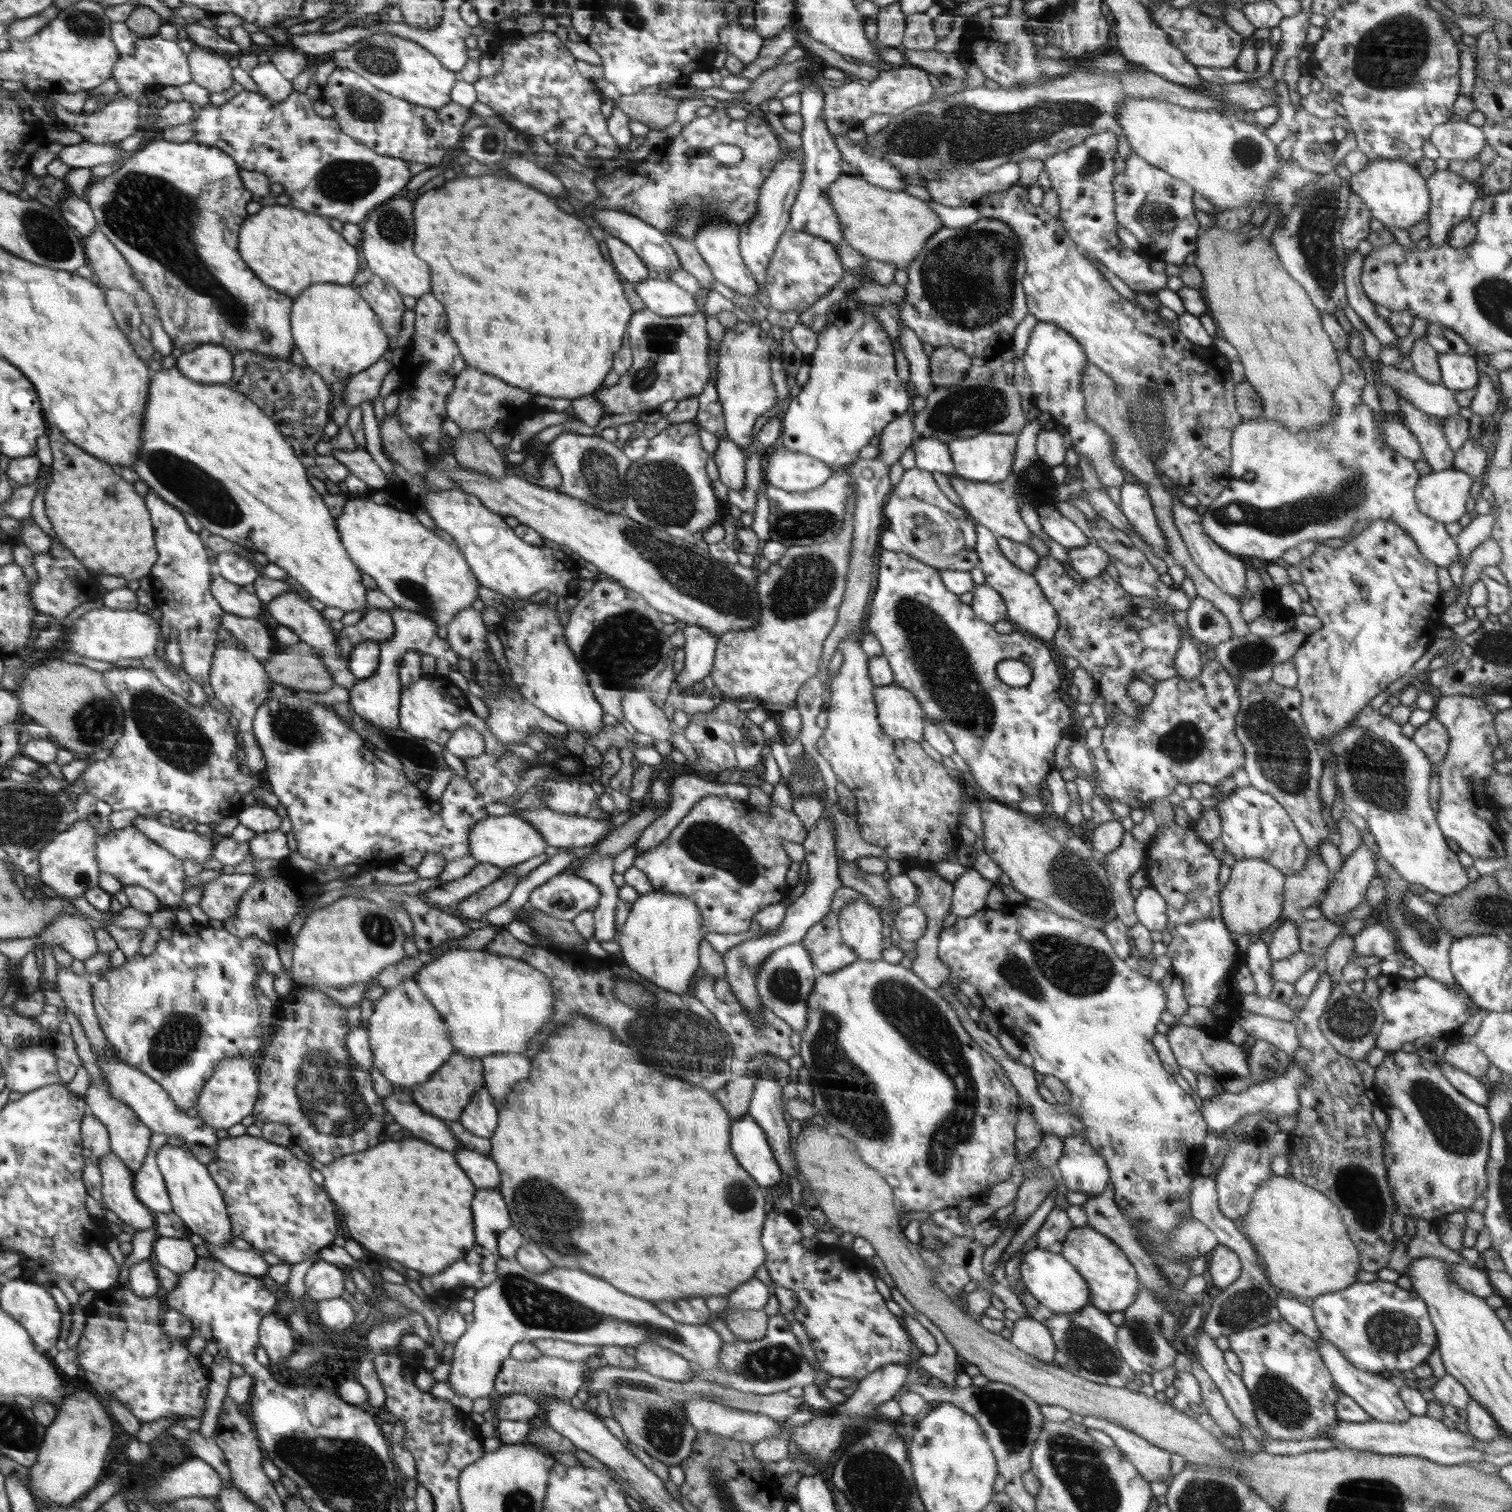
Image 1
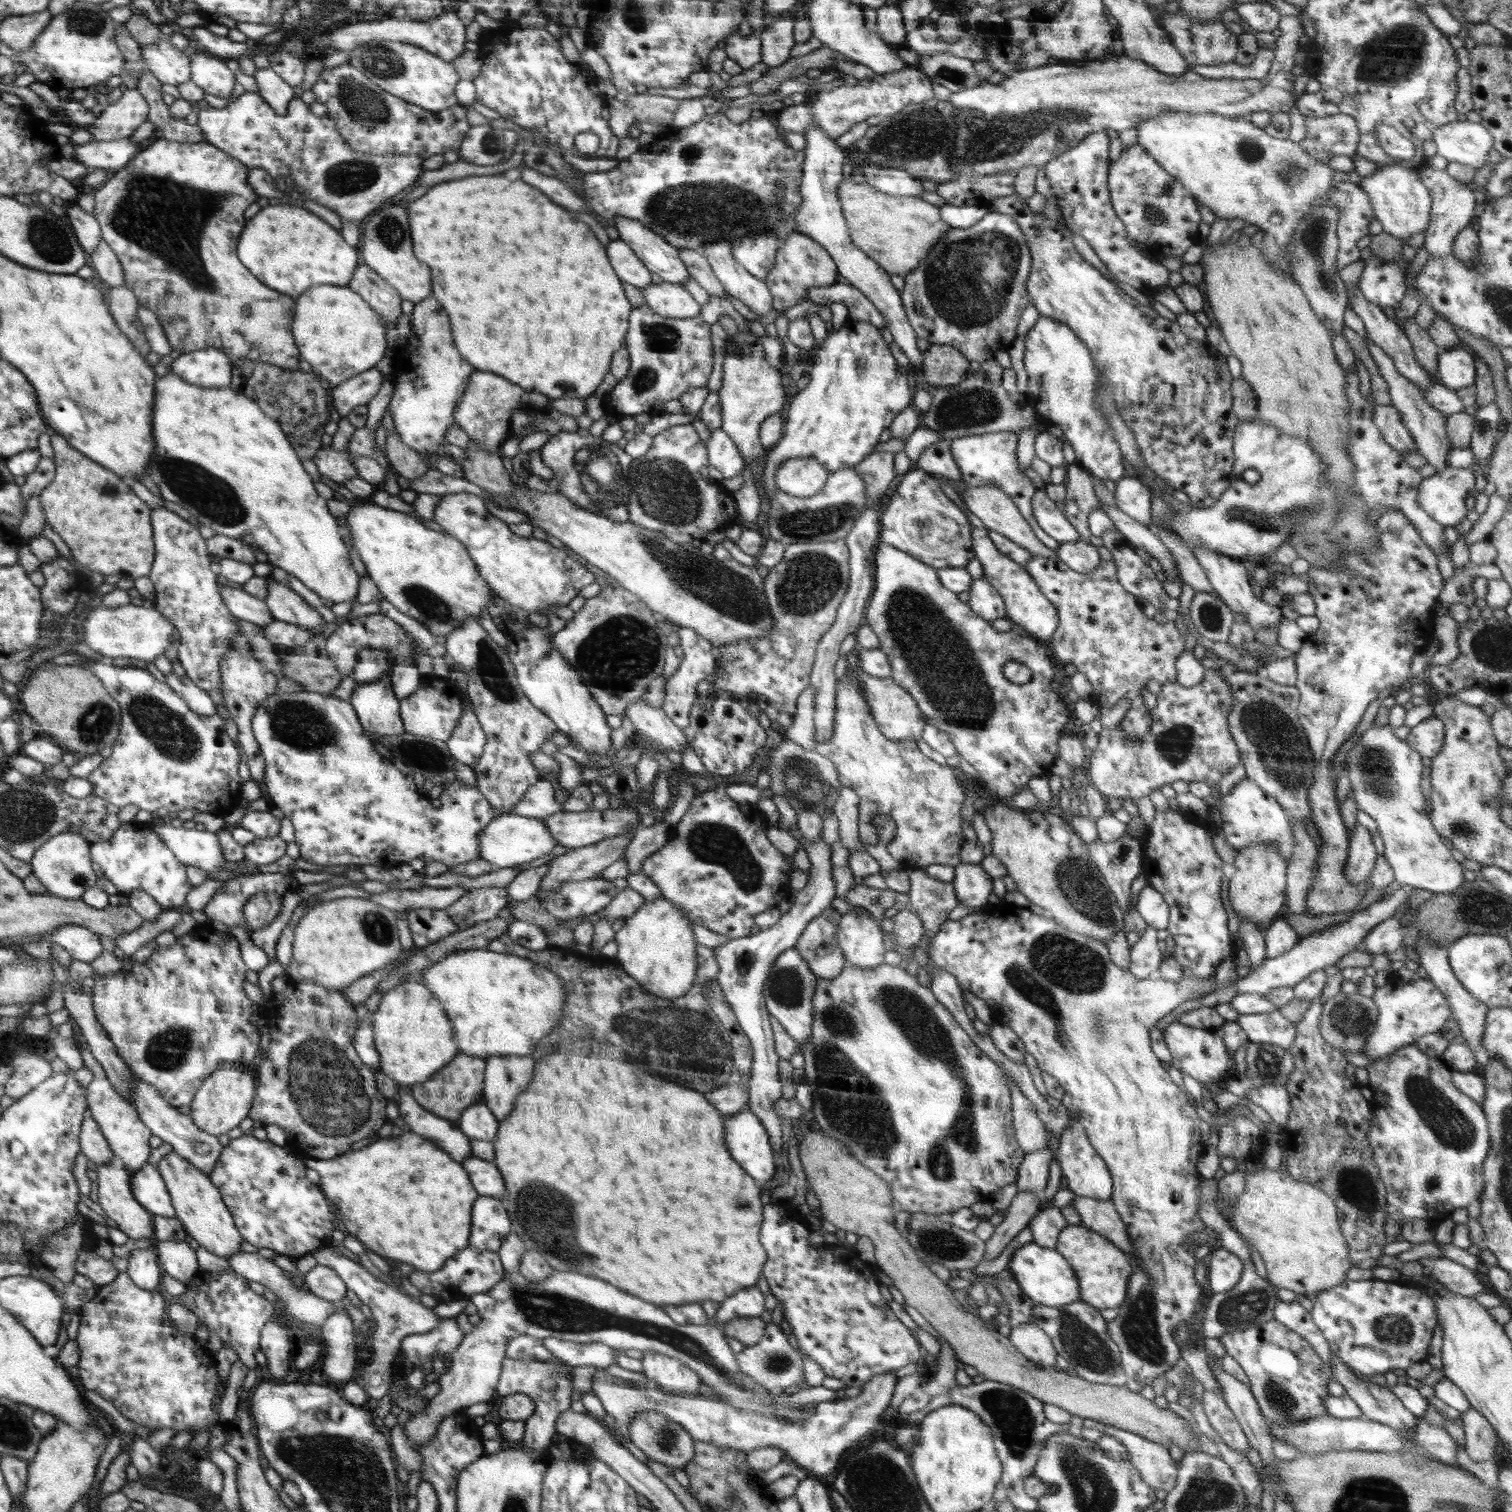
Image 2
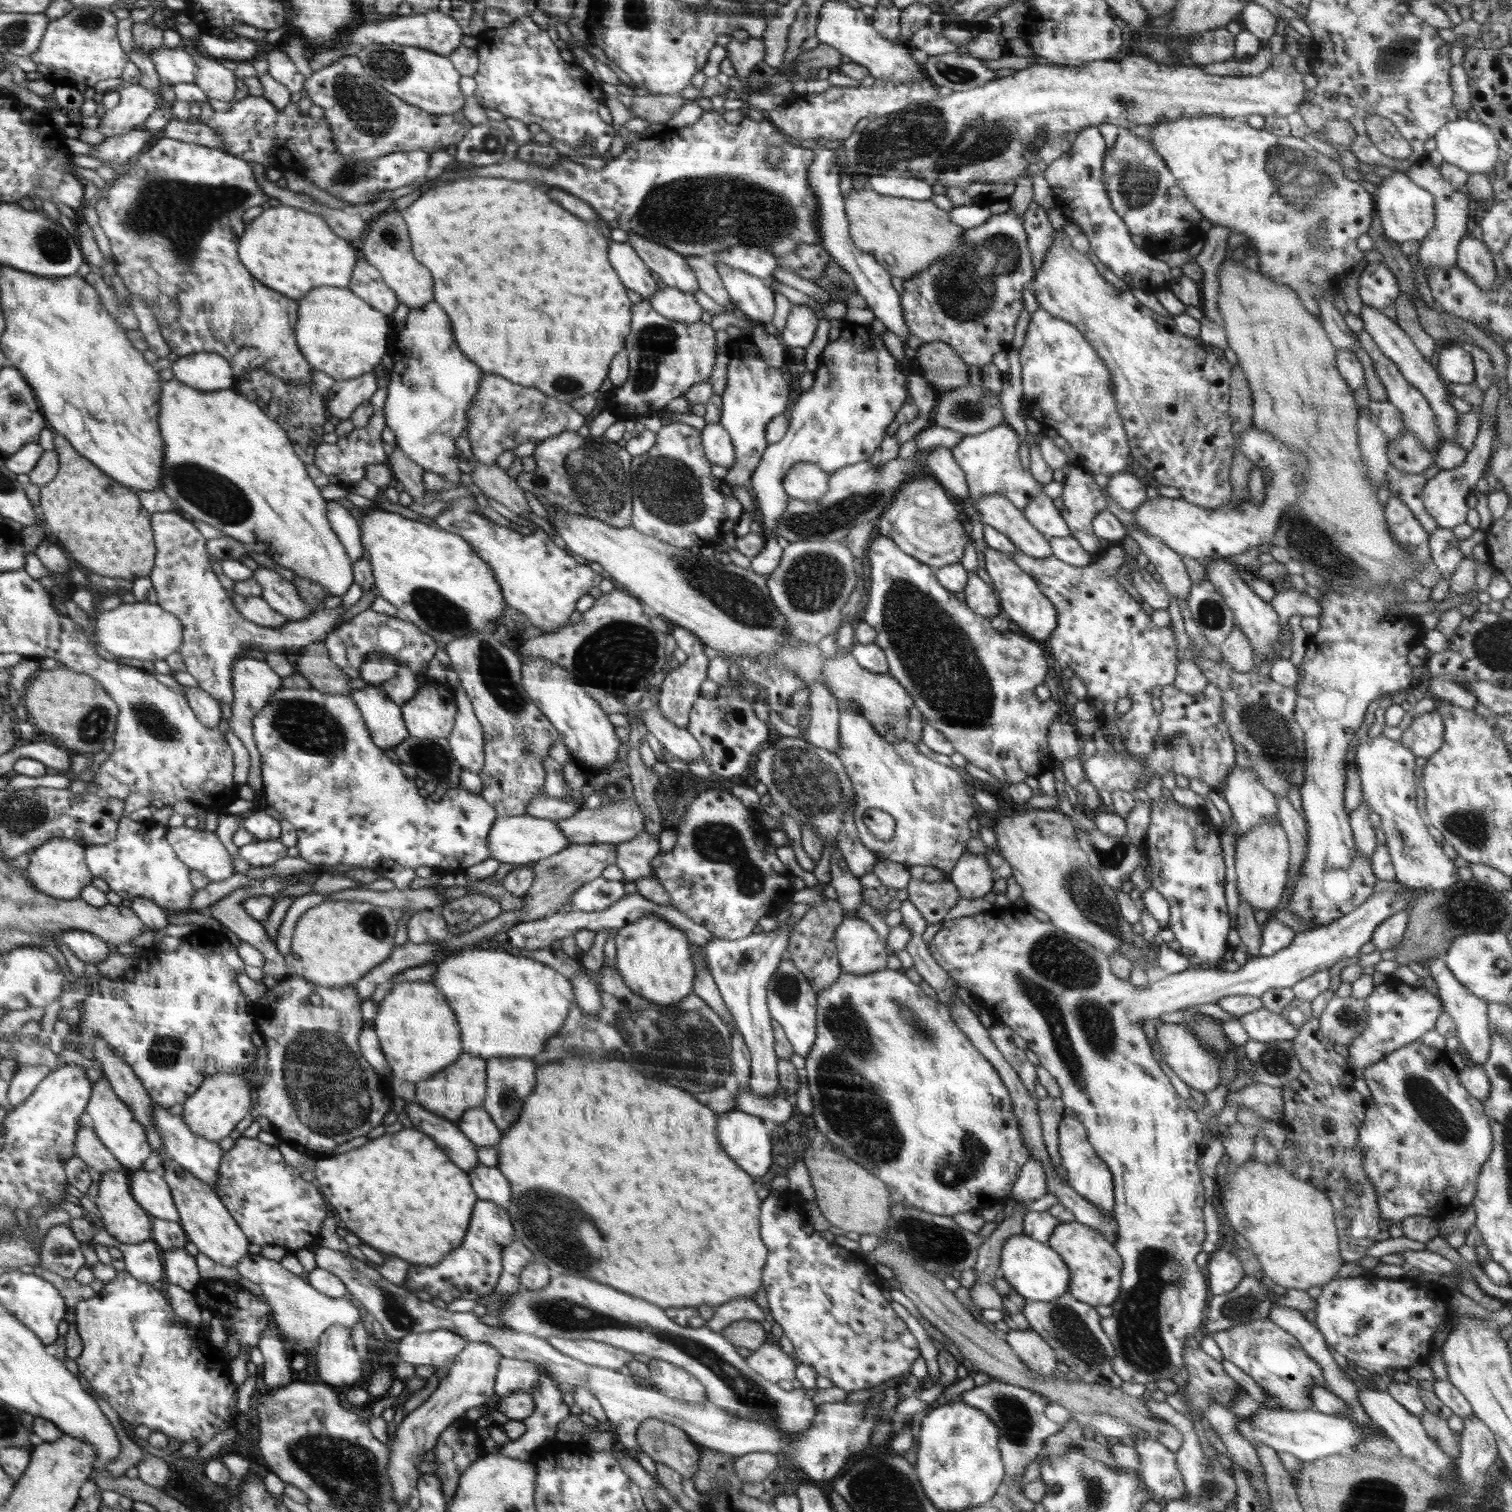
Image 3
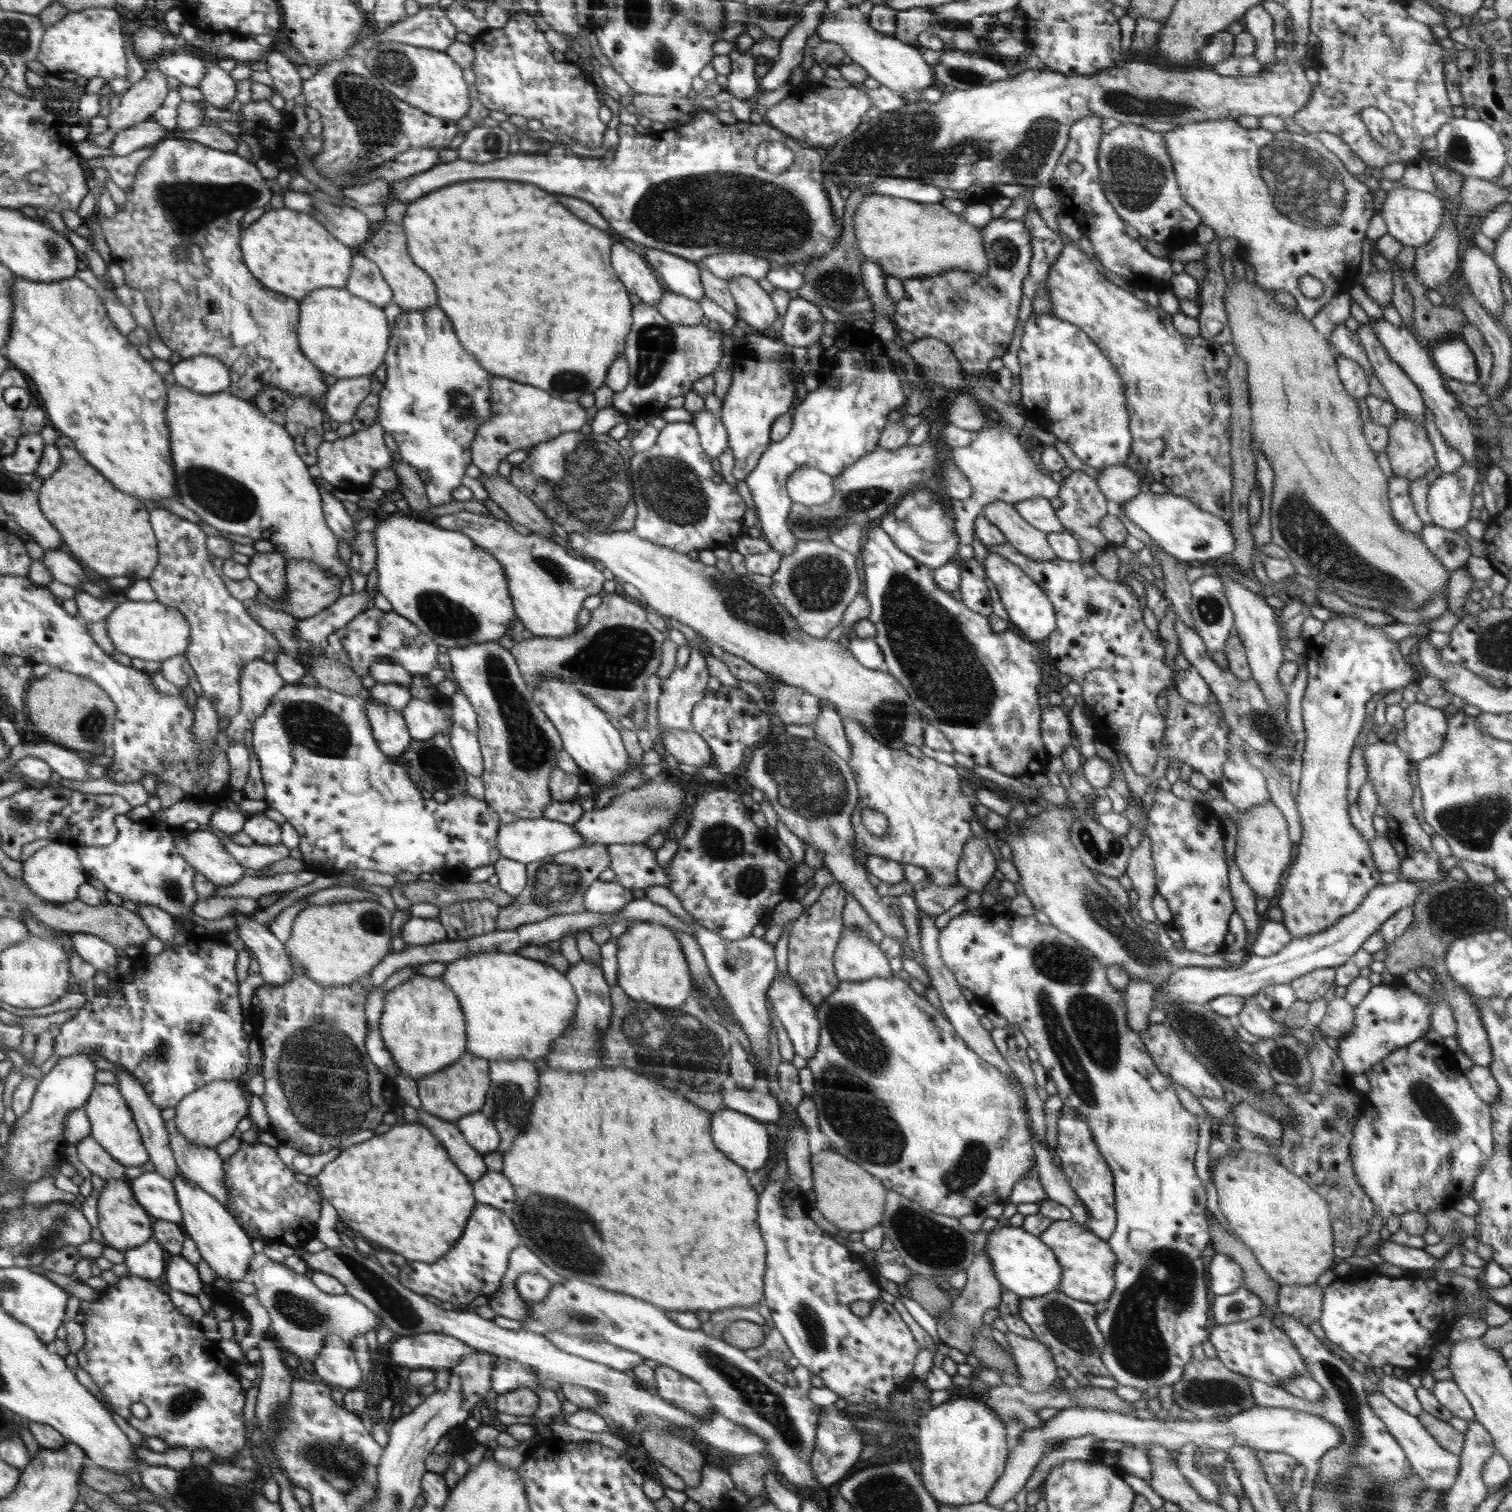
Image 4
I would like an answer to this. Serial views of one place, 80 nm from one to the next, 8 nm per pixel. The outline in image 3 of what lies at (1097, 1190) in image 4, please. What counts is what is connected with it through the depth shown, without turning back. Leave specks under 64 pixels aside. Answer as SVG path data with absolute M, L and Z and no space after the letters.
M1069 1112L1059 1124L1059 1155L1061 1156L1061 1165L1066 1168L1067 1183L1080 1196L1097 1206L1103 1214L1113 1214L1115 1200L1112 1173L1090 1144L1085 1126L1074 1114Z

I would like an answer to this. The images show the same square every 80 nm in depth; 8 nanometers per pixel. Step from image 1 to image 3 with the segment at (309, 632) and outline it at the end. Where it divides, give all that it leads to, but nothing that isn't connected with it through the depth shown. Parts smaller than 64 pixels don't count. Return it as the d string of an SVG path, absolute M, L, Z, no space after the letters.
M259 566L253 576L261 586L261 597L289 622L308 620L315 610L309 608L299 597L299 591L290 581L284 579L279 572Z

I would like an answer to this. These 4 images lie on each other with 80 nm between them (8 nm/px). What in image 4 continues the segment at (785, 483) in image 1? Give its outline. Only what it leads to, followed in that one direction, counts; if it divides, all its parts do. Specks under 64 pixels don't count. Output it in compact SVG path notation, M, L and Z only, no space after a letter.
M802 466L788 478L786 491L788 497L806 507L830 503L834 497L833 477L819 468Z

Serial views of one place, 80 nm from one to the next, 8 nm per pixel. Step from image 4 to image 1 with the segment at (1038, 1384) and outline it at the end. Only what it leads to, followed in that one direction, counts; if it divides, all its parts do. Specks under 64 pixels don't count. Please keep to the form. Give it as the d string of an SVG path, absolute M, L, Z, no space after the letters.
M1032 1318L1018 1319L1014 1322L1009 1341L1026 1354L1046 1364L1055 1364L1053 1358L1057 1348L1050 1331L1041 1322Z

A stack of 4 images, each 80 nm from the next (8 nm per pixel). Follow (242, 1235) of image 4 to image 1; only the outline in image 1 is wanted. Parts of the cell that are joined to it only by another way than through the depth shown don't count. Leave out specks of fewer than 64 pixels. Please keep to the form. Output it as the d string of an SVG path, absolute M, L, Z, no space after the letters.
M164 1145L158 1149L157 1165L166 1181L172 1210L184 1221L190 1233L199 1234L206 1244L226 1247L232 1243L233 1228L223 1199L223 1191L208 1172L207 1165L196 1160L187 1148Z

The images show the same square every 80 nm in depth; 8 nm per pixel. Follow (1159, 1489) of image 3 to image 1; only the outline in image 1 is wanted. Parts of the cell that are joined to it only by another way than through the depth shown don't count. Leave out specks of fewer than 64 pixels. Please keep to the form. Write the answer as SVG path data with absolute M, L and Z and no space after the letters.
M1084 1416L1081 1424L1086 1428L1096 1428L1105 1432L1114 1440L1116 1447L1132 1462L1138 1473L1149 1484L1162 1481L1170 1487L1173 1476L1171 1475L1171 1454L1150 1444L1140 1436L1130 1432L1127 1428L1108 1422L1095 1416Z

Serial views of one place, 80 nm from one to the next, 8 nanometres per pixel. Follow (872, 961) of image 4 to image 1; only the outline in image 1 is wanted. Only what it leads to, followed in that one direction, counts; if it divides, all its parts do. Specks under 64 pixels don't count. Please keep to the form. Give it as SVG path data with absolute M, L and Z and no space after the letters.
M856 899L852 903L847 903L839 913L838 928L843 943L858 954L859 960L878 961L883 959L882 951L885 949L883 946L885 937L882 936L882 928L884 925L878 911L868 905L864 899Z

